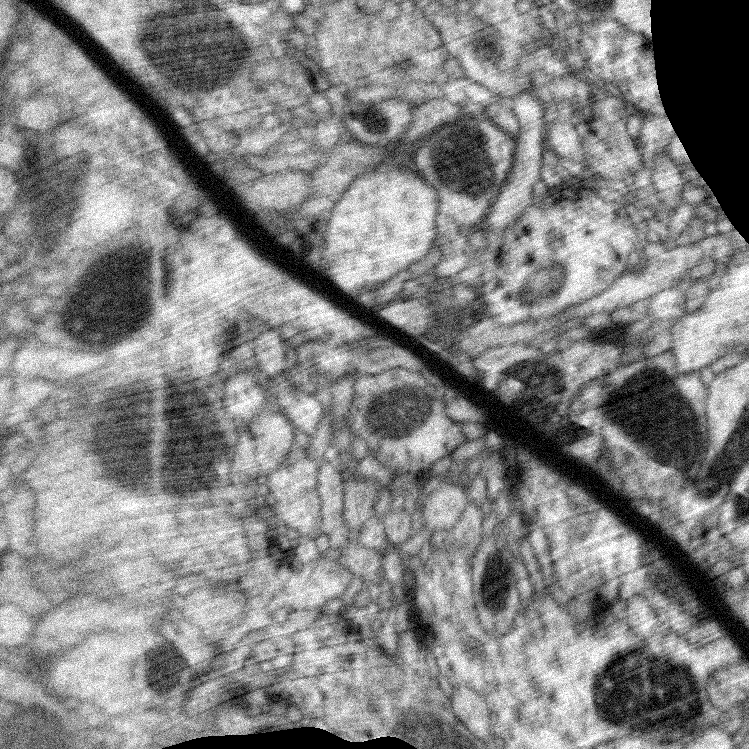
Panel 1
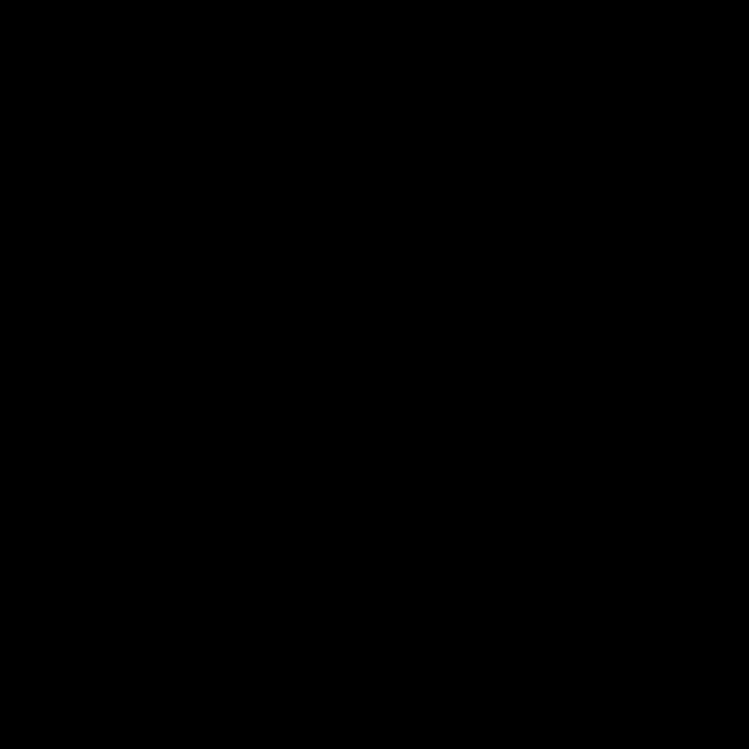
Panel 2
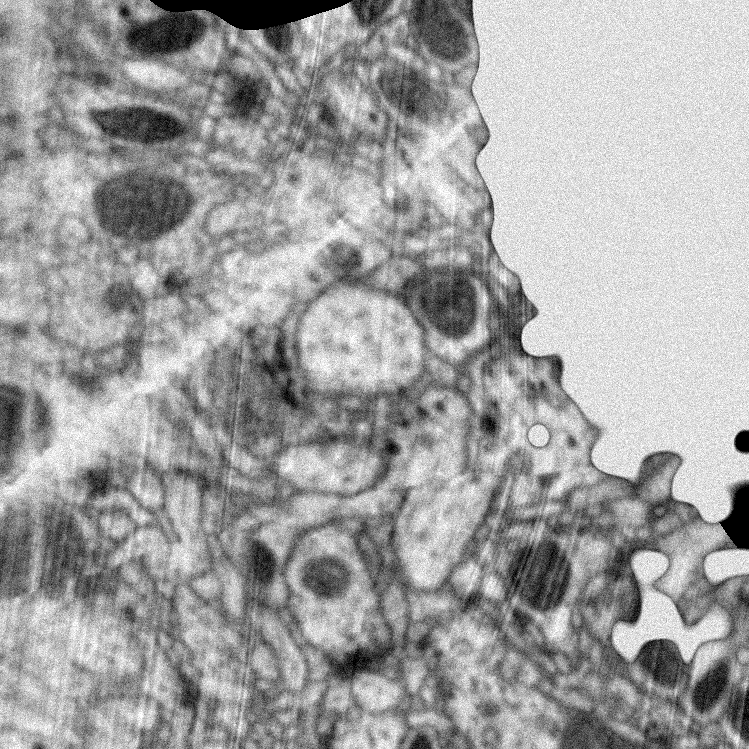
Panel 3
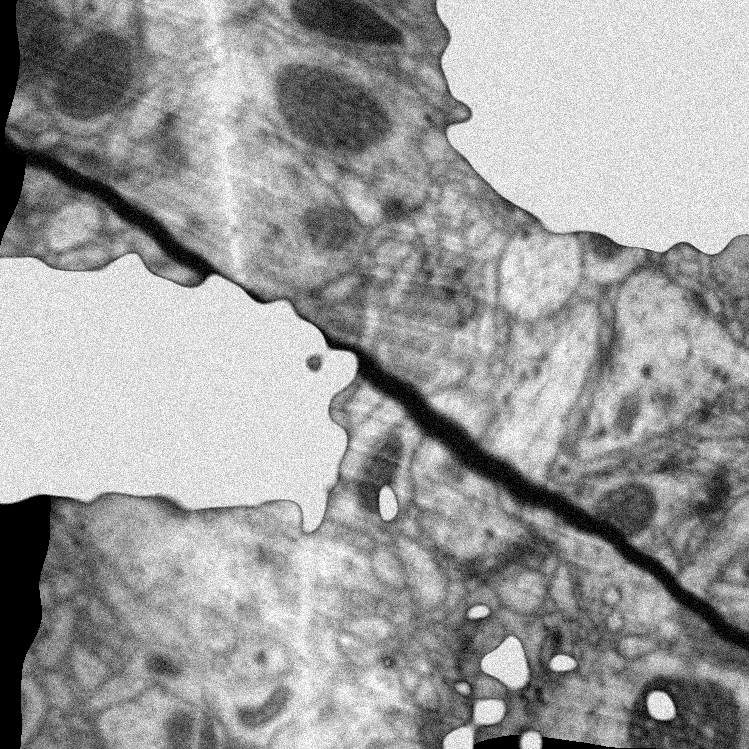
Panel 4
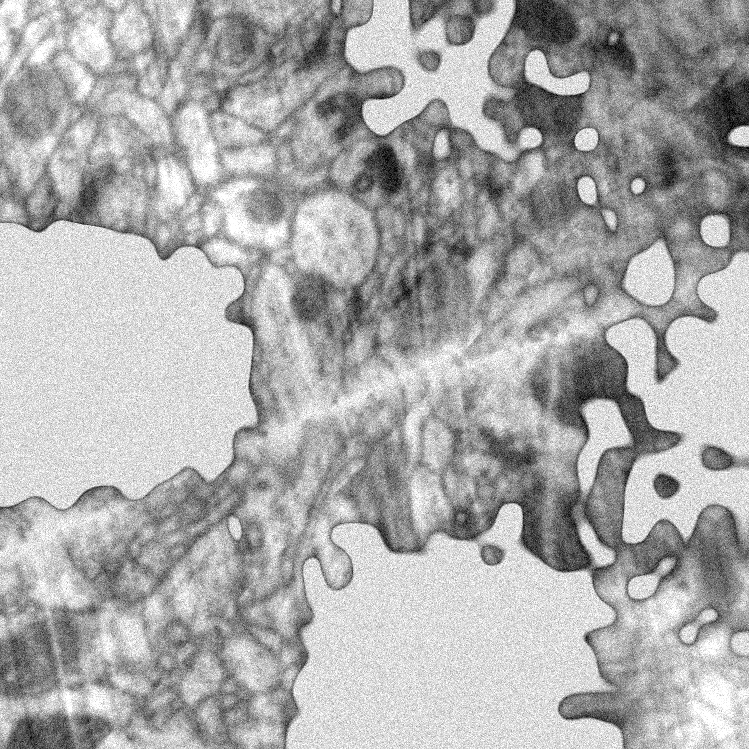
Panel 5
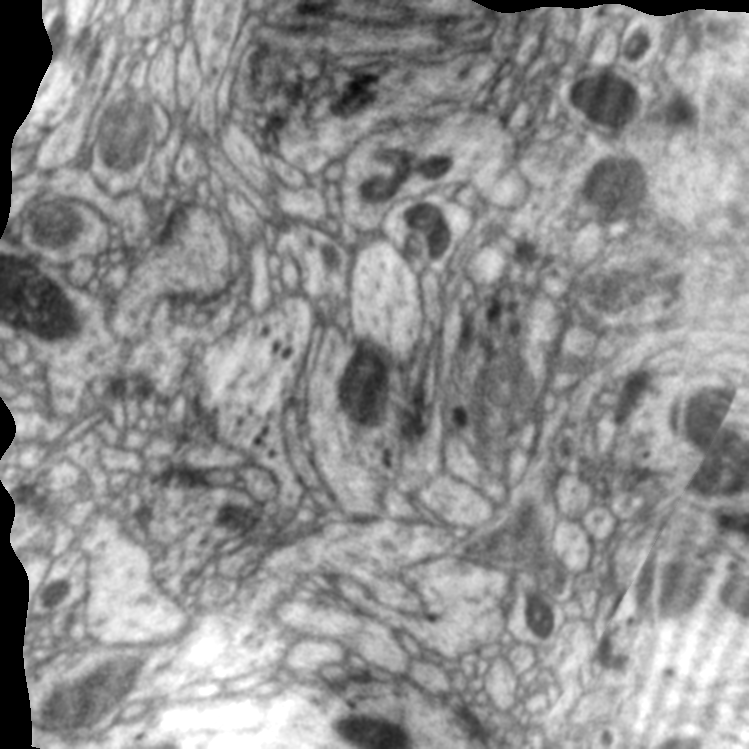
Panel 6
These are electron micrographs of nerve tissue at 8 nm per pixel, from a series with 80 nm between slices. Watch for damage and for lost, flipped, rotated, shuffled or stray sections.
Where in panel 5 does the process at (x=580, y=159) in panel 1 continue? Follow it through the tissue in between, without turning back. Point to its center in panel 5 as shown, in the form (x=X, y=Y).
(x=172, y=190)

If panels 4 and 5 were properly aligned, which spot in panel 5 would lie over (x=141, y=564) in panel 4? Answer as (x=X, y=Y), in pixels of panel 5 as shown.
(x=625, y=642)

